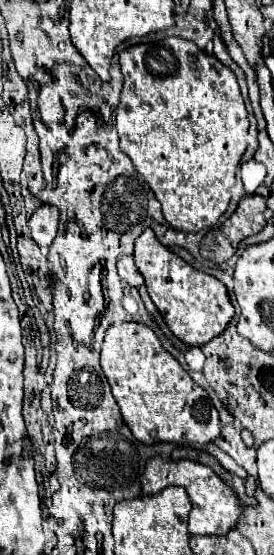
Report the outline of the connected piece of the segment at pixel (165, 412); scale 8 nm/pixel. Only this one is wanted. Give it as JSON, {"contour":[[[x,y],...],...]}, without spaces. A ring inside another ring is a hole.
{"contour":[[[119,321],[113,323],[103,339],[101,345],[101,369],[111,385],[113,397],[121,409],[121,417],[141,443],[159,443],[159,441],[195,441],[199,445],[205,445],[209,441],[215,441],[221,433],[221,421],[219,413],[213,407],[209,395],[205,389],[201,389],[185,371],[183,367],[161,347],[157,335],[143,323],[135,321]]]}

